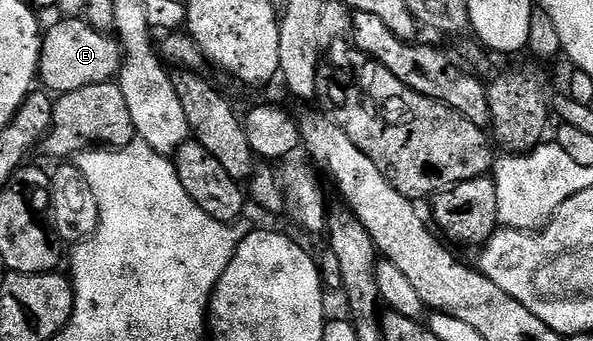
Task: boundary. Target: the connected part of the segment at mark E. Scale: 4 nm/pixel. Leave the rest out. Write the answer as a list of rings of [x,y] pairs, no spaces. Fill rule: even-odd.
[[[68,16],[60,21],[64,22],[44,34],[44,47],[40,50],[39,81],[57,95],[113,81],[124,65],[126,54],[121,43],[105,31],[94,29],[83,17]]]

